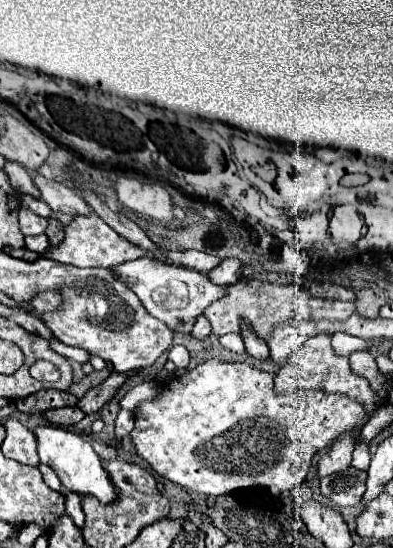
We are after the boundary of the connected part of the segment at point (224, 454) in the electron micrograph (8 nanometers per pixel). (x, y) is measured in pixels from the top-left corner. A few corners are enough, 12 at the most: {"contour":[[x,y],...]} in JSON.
{"contour":[[208,358],[130,432],[166,480],[294,490],[364,406]]}

